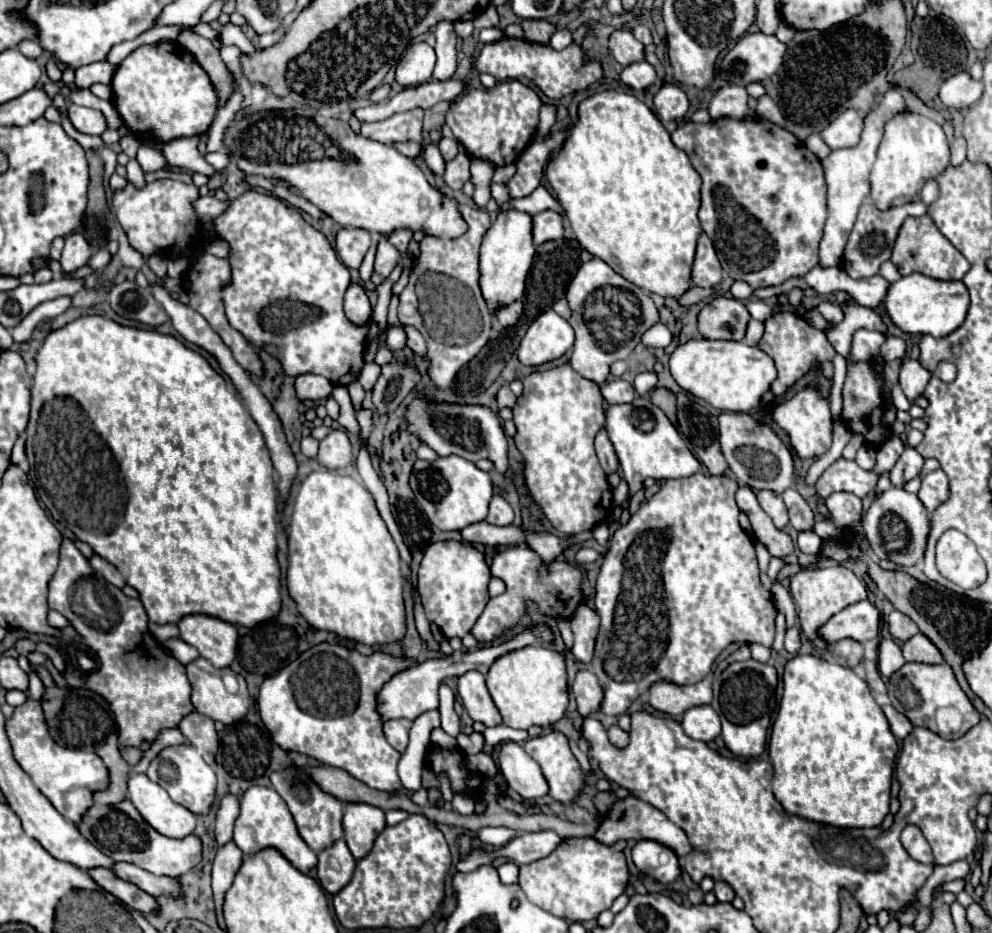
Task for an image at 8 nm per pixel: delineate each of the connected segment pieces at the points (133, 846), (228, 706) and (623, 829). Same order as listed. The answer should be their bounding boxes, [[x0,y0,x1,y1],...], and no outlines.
[[77,799,201,877],[185,659,249,723],[593,795,692,857]]

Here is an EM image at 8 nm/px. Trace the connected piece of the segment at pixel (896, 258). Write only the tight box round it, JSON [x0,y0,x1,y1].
[891,215,969,281]

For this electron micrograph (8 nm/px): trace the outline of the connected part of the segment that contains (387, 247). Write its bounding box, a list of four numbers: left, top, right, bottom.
[371,237,401,285]

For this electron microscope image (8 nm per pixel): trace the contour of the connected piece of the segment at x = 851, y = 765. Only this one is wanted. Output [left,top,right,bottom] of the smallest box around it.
[769,655,897,829]

